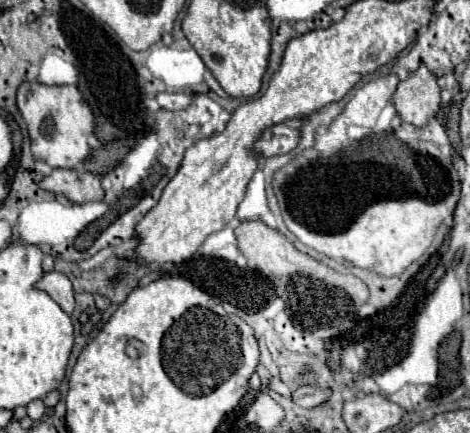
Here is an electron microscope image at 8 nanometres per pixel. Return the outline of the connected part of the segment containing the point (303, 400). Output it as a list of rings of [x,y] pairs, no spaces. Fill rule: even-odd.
[[[301,386],[293,394],[293,402],[299,404],[301,408],[319,408],[331,398],[331,388],[321,388],[321,386]]]

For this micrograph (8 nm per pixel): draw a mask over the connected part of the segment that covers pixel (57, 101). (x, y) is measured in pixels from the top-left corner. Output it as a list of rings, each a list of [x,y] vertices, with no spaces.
[[[35,80],[23,82],[19,86],[19,92],[17,92],[17,106],[27,122],[29,136],[31,136],[31,150],[33,150],[33,156],[37,160],[47,162],[51,168],[69,168],[69,170],[73,170],[85,162],[85,158],[91,152],[87,138],[95,130],[95,116],[93,116],[89,104],[85,102],[85,98],[77,86],[45,86],[45,84],[35,82]]]

